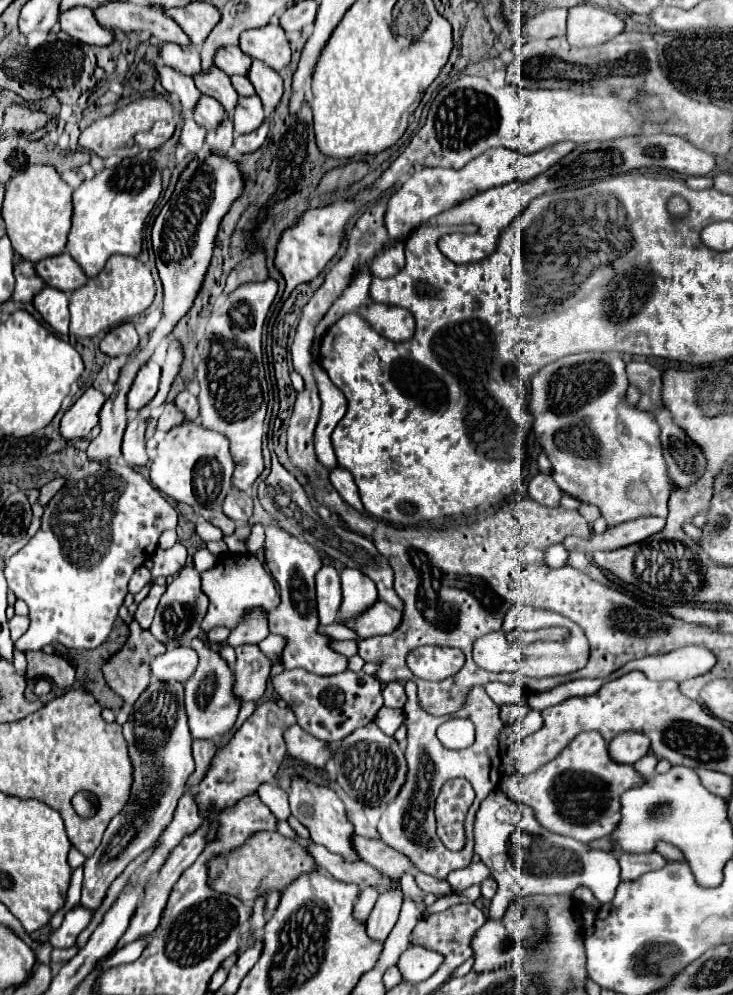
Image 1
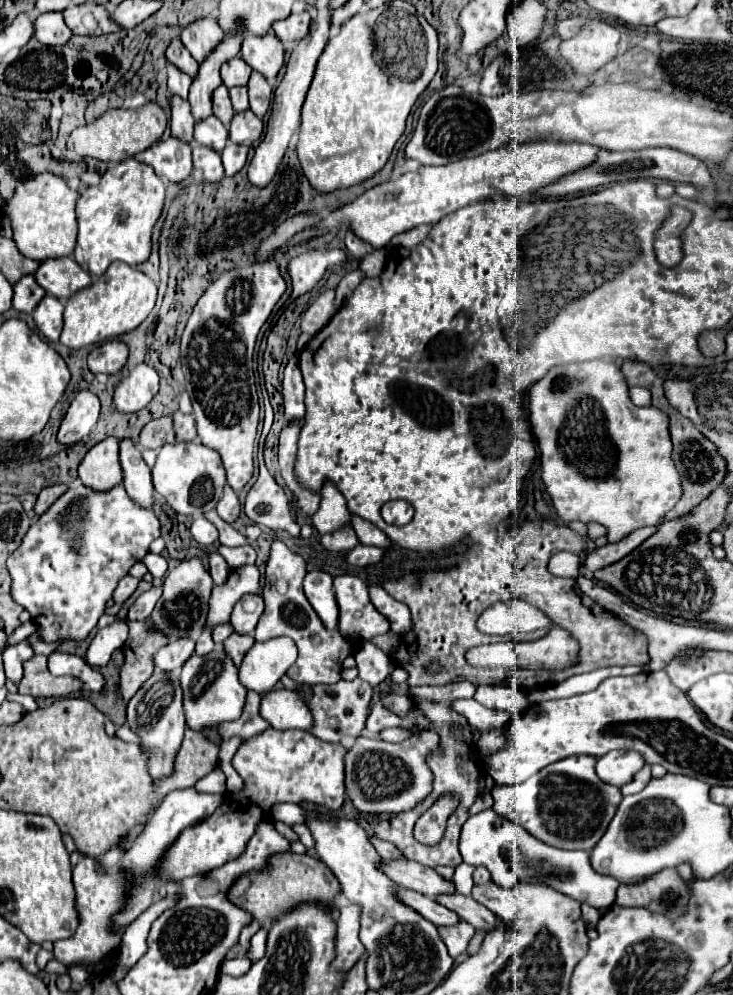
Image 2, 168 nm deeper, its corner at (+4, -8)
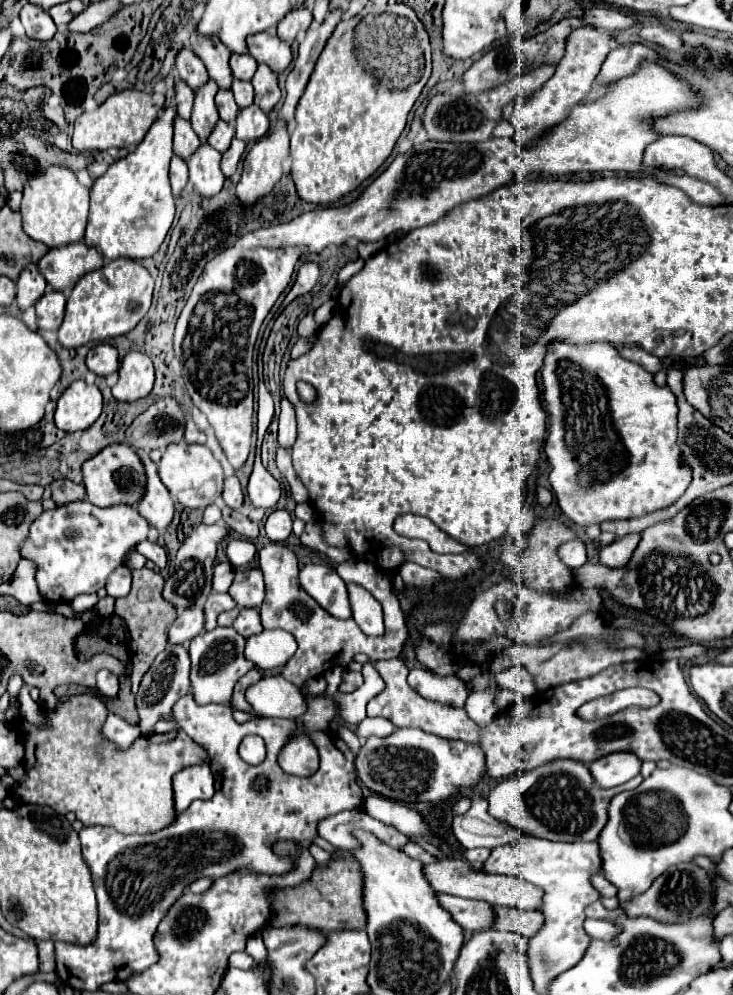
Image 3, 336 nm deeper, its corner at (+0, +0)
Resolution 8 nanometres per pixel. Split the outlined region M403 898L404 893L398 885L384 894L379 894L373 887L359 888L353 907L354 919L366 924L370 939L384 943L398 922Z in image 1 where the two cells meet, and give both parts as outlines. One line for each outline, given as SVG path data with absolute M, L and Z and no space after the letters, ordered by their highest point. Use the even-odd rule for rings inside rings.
M398 885L393 886L384 894L379 894L376 904L365 922L366 934L370 939L379 941L379 943L386 941L390 931L398 922L403 898L404 893Z
M373 887L359 888L358 898L353 907L354 919L359 923L365 924L378 897L379 893Z

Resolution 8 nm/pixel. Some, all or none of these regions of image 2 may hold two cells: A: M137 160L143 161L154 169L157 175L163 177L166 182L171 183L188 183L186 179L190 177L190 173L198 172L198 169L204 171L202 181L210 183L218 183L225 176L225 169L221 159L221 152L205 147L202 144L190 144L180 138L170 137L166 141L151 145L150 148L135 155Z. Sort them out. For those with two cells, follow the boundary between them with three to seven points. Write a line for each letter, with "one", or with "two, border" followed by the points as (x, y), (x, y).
A: two, border (192, 144), (191, 159), (194, 171)

